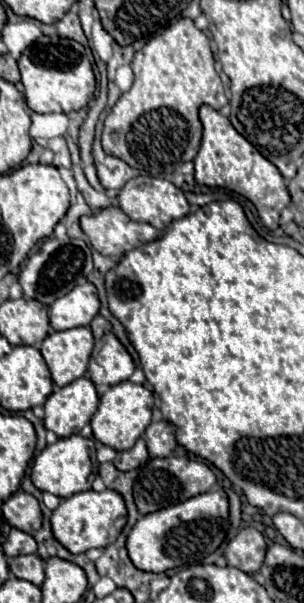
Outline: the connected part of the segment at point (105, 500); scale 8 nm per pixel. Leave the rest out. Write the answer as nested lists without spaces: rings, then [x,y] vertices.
[[[108,488],[102,492],[86,490],[62,498],[60,506],[52,512],[50,518],[56,540],[60,540],[60,544],[68,548],[72,554],[82,554],[90,548],[106,548],[108,544],[114,544],[122,528],[126,526],[126,520],[128,520],[128,510],[122,494]]]

